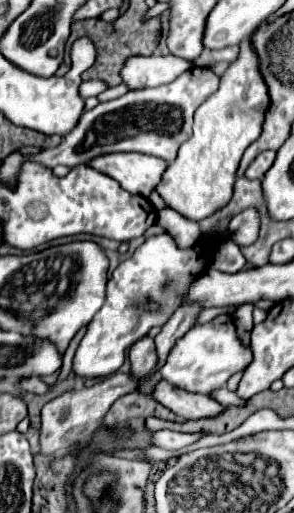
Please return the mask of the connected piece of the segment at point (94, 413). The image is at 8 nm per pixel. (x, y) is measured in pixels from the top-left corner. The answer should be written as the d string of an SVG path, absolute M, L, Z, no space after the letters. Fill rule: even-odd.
M113 373L105 377L101 383L83 389L71 389L61 397L45 403L41 409L41 431L39 431L39 451L43 455L53 455L57 451L65 451L77 441L89 439L103 423L103 415L109 411L113 401L123 395L135 393L141 387L141 381L133 373Z

